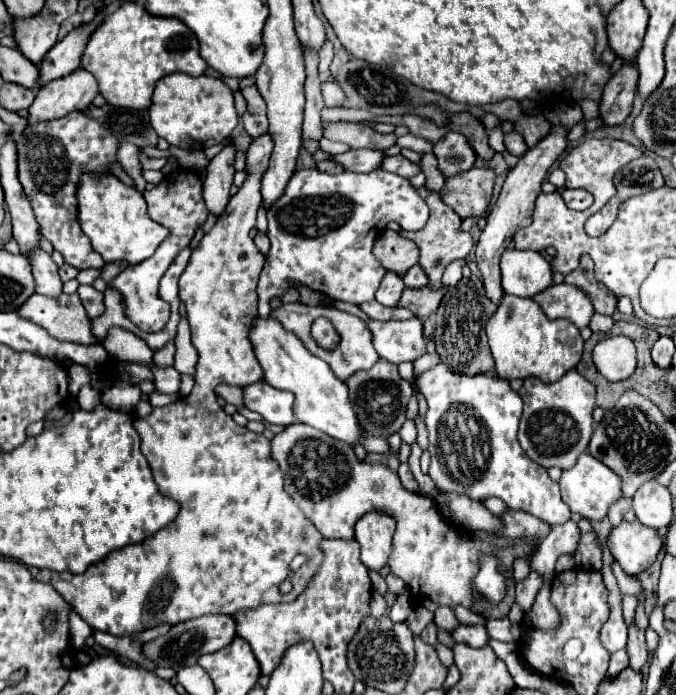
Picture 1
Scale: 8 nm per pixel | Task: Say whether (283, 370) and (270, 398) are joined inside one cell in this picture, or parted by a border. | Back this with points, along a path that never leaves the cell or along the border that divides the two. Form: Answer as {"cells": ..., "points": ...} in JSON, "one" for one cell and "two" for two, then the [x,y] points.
{"cells":"two","points":[[263,379],[265,380],[265,382],[267,382],[267,384],[273,386],[273,388],[289,391],[294,394],[293,412],[295,413],[296,422]]}

